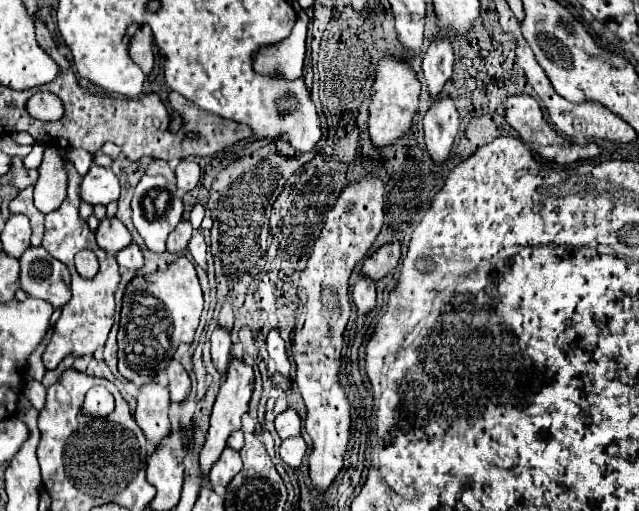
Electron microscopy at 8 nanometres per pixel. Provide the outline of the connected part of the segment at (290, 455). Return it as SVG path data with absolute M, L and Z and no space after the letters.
M290 437L290 439L284 439L280 449L280 459L292 467L292 469L298 469L300 463L302 463L302 457L306 455L306 443L302 437Z

